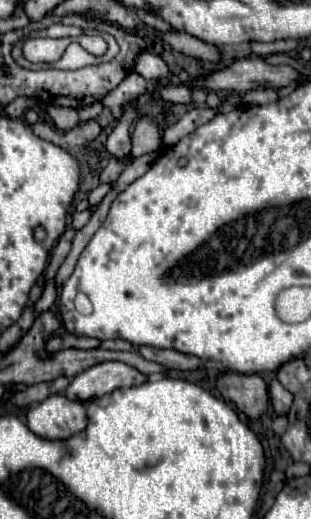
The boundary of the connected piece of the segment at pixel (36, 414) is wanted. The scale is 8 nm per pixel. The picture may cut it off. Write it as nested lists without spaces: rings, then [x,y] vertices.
[[[51,395],[45,401],[33,405],[27,411],[25,421],[27,421],[27,427],[33,433],[37,433],[37,437],[49,439],[49,441],[65,441],[65,439],[85,431],[85,427],[87,427],[87,411],[85,411],[85,405],[79,403],[79,401],[69,401],[65,395]]]

